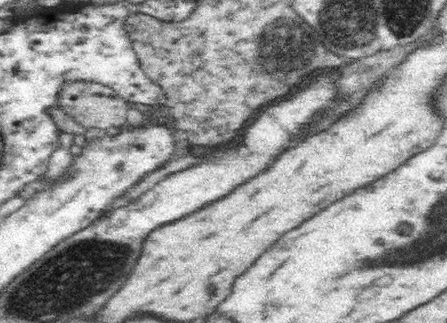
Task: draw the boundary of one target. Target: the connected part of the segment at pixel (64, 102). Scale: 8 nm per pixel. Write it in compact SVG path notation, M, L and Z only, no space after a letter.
M74 79L74 81L66 81L62 85L57 97L59 109L62 109L87 130L90 127L101 130L110 129L110 127L125 128L126 113L130 107L126 99L122 99L111 87L98 82Z

